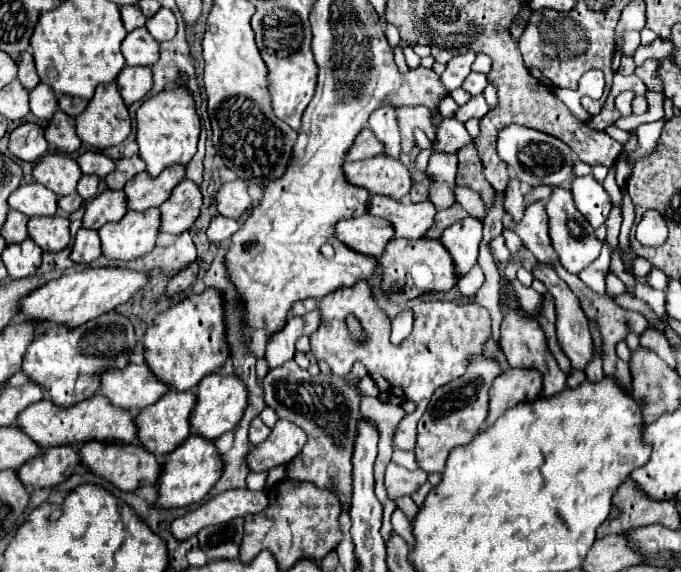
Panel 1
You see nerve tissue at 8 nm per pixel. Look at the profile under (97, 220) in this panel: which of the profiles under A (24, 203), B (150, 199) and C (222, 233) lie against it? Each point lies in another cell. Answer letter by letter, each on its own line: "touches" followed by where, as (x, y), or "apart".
A: apart
B: touches (124, 200)
C: apart

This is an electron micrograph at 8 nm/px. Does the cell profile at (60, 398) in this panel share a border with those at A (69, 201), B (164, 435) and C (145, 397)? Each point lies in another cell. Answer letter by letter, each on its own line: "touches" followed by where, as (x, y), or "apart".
A: apart
B: apart
C: touches (106, 369)

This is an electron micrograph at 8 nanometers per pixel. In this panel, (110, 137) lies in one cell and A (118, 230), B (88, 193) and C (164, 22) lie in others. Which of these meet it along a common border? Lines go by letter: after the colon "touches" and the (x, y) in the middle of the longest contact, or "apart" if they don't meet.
A: apart
B: apart
C: apart

